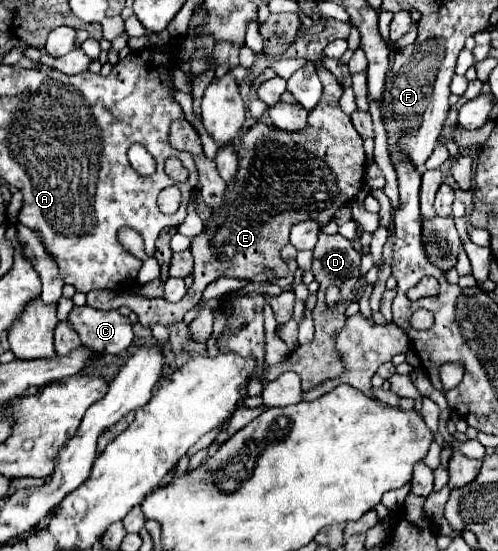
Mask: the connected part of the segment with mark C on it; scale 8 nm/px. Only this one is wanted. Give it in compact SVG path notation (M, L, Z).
M83 305L73 307L67 321L79 333L81 343L99 355L119 354L134 338L129 318L119 315L119 311L97 311Z

